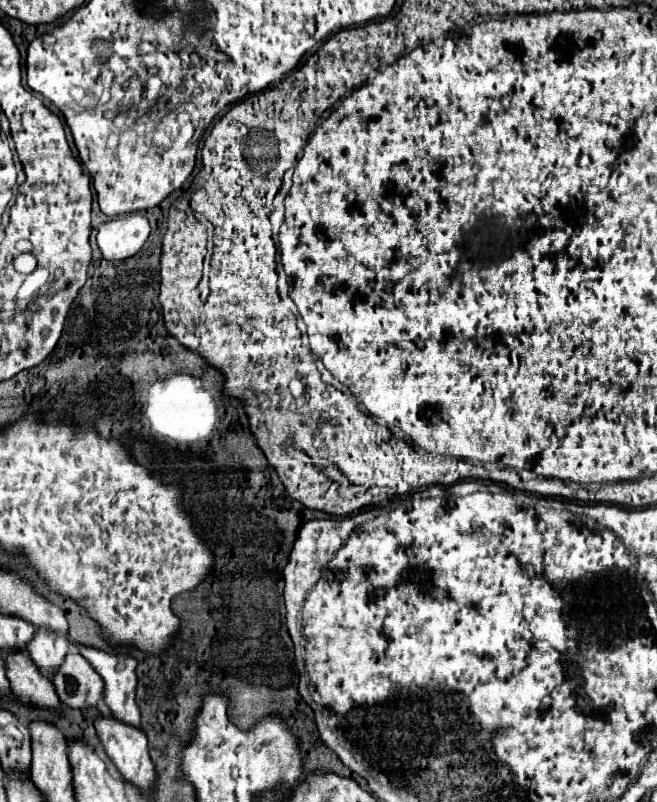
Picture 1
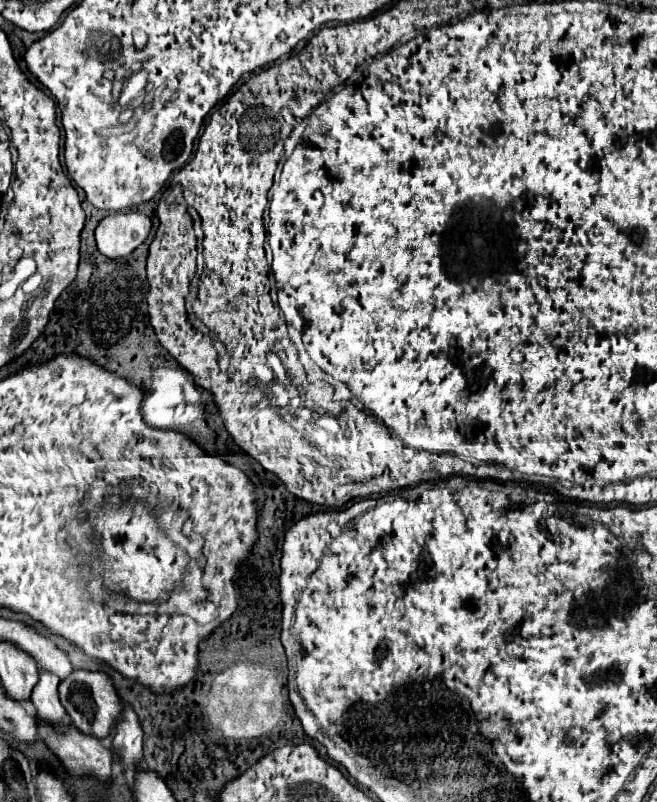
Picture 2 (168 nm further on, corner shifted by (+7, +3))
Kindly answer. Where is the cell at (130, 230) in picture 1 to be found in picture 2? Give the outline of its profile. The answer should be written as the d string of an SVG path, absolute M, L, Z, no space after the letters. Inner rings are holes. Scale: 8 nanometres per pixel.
M139 212L105 216L95 228L95 240L107 258L123 258L131 254L151 230L151 220Z

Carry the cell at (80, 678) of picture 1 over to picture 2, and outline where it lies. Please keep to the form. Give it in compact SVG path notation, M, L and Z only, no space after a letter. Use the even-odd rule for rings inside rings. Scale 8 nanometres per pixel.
M73 670L59 684L59 700L61 700L63 708L67 710L67 714L71 718L71 724L75 724L75 728L79 728L83 734L95 736L99 740L113 734L117 712L121 708L121 700L115 692L115 686L113 686L111 678L105 672Z

